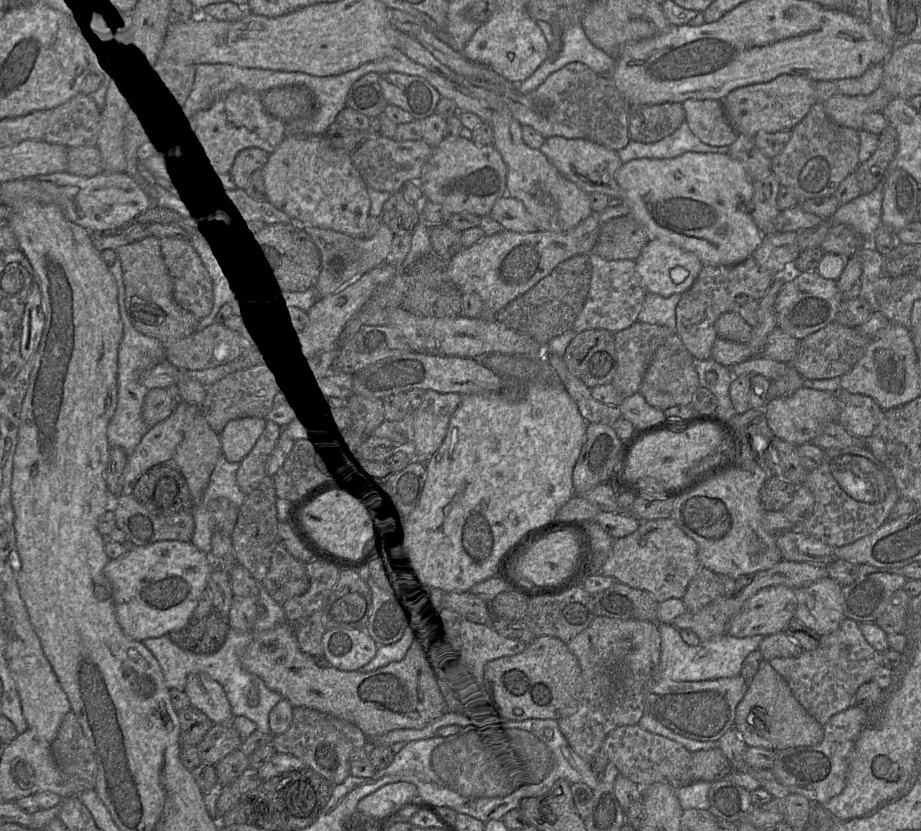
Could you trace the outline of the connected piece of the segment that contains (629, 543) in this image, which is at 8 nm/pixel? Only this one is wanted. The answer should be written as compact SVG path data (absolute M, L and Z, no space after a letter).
M662 518L641 522L635 532L616 539L601 574L647 591L660 603L670 598L682 599L690 581L701 567L696 541L681 529L673 518Z

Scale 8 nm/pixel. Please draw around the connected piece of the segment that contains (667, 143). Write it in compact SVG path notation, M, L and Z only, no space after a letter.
M683 122L670 136L654 142L641 143L630 139L629 143L617 151L621 162L633 159L668 159L686 152L728 154L728 146L711 146L699 140Z

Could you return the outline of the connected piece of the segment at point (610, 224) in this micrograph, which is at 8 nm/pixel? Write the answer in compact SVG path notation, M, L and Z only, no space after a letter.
M630 215L618 216L601 224L593 252L607 260L634 260L648 242L645 229Z

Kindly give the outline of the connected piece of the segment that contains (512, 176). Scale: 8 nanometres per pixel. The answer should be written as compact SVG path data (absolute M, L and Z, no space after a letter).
M508 106L493 111L490 125L493 130L493 145L507 167L506 194L523 202L539 231L566 232L591 215L589 194L562 175L539 149L525 144L522 139L522 125L512 116Z

